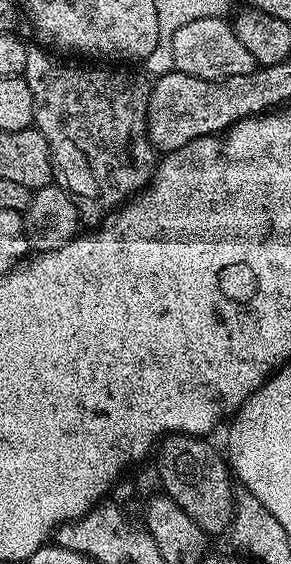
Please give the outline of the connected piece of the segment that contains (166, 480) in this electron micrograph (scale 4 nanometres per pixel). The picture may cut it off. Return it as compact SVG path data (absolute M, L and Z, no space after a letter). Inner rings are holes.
M169 434L167 438L159 443L158 454L159 450L160 459L155 459L154 465L160 471L160 484L163 493L175 500L178 508L182 508L182 512L186 512L186 516L190 516L190 520L194 520L194 524L198 524L198 528L202 528L205 535L223 535L228 527L232 525L232 515L234 513L234 489L232 490L234 475L225 455L221 451L219 454L208 443L208 440L191 434Z

